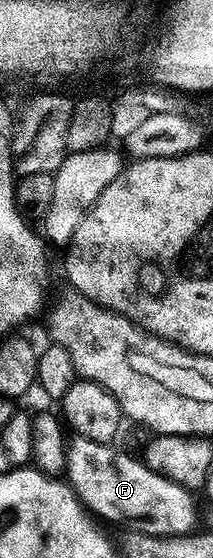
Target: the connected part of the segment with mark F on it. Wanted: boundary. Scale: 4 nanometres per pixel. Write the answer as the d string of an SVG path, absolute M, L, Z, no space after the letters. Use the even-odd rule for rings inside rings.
M77 436L67 446L66 479L91 514L114 523L130 525L135 532L171 538L195 530L196 505L193 494L148 469L137 456L130 456L115 446ZM78 458L82 464L78 467Z

